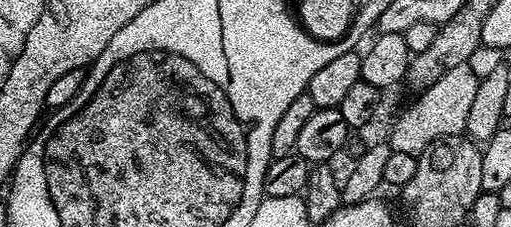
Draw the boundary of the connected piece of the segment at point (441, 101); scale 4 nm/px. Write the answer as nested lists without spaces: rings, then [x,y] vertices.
[[[469,63],[456,65],[456,69],[448,69],[440,81],[428,85],[417,96],[418,99],[411,107],[406,107],[398,115],[398,120],[390,127],[388,142],[392,151],[421,155],[422,150],[432,145],[438,139],[449,135],[460,135],[465,132],[468,113],[472,100],[476,98],[479,79],[472,73]]]

